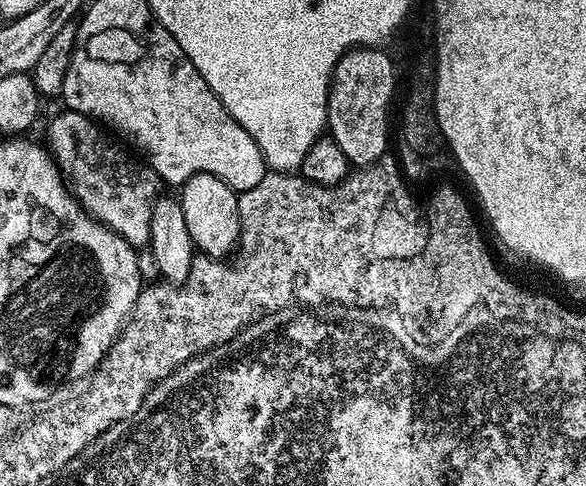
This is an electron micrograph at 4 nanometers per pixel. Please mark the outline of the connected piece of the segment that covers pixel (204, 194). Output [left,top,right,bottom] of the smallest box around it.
[180,171,240,261]

